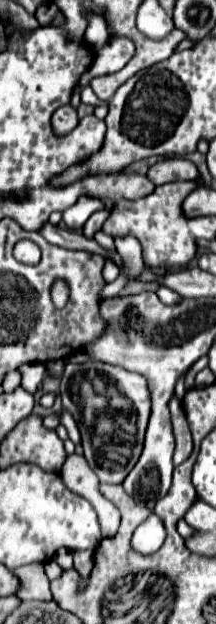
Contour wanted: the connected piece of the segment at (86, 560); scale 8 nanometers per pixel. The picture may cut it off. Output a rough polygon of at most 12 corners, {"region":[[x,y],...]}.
{"region":[[77,551],[73,567],[81,577],[85,589],[91,569],[93,551]]}

